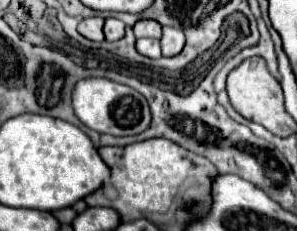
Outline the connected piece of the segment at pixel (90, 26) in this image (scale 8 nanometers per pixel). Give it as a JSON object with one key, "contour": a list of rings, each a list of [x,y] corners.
{"contour":[[[87,17],[79,23],[79,33],[91,41],[103,41],[103,17]]]}

